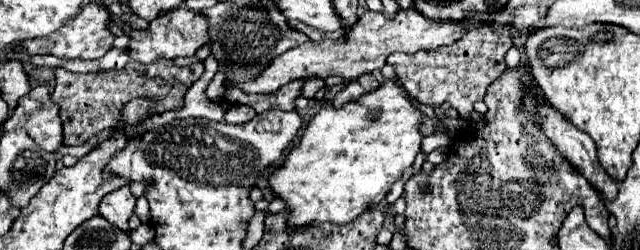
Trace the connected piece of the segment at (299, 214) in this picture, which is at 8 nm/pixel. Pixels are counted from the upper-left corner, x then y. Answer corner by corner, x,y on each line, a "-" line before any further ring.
385,80
385,84
381,84
375,92
365,94
361,100
349,102
339,110
331,106
319,110
305,128
299,146
289,152
285,164
269,178
273,192
287,202
287,208
291,212
289,224
295,228
313,222
347,224
363,214
371,206
371,202
379,204
387,196
391,186
399,178
403,178
405,170
413,166
415,156
421,152
423,134
419,128
423,118
425,114
417,106
413,106
409,92
399,84
399,80

